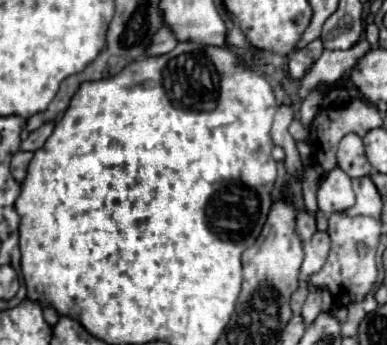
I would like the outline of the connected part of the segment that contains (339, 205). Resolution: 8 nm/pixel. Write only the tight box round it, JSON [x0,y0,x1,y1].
[318,167,354,215]

